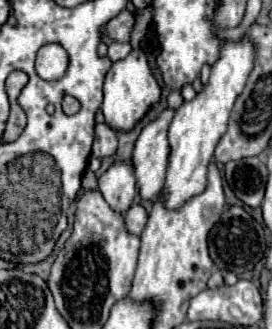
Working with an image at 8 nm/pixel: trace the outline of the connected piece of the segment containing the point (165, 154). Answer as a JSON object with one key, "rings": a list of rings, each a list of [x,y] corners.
{"rings":[[[166,107],[140,131],[136,139],[132,163],[138,181],[138,193],[142,199],[154,199],[164,187],[166,167],[170,157],[168,127],[172,115],[174,109]]]}

